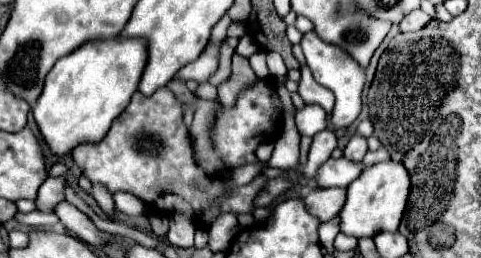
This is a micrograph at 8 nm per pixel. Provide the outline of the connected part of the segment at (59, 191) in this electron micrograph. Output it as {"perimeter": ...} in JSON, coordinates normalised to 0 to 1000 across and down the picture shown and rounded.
{"perimeter":[[[116,682],[116,690],[96,690],[96,705],[83,721],[75,791],[79,814],[87,822],[108,822],[108,798],[116,798],[121,783],[133,775],[133,736],[141,721],[141,690],[137,682]]]}

